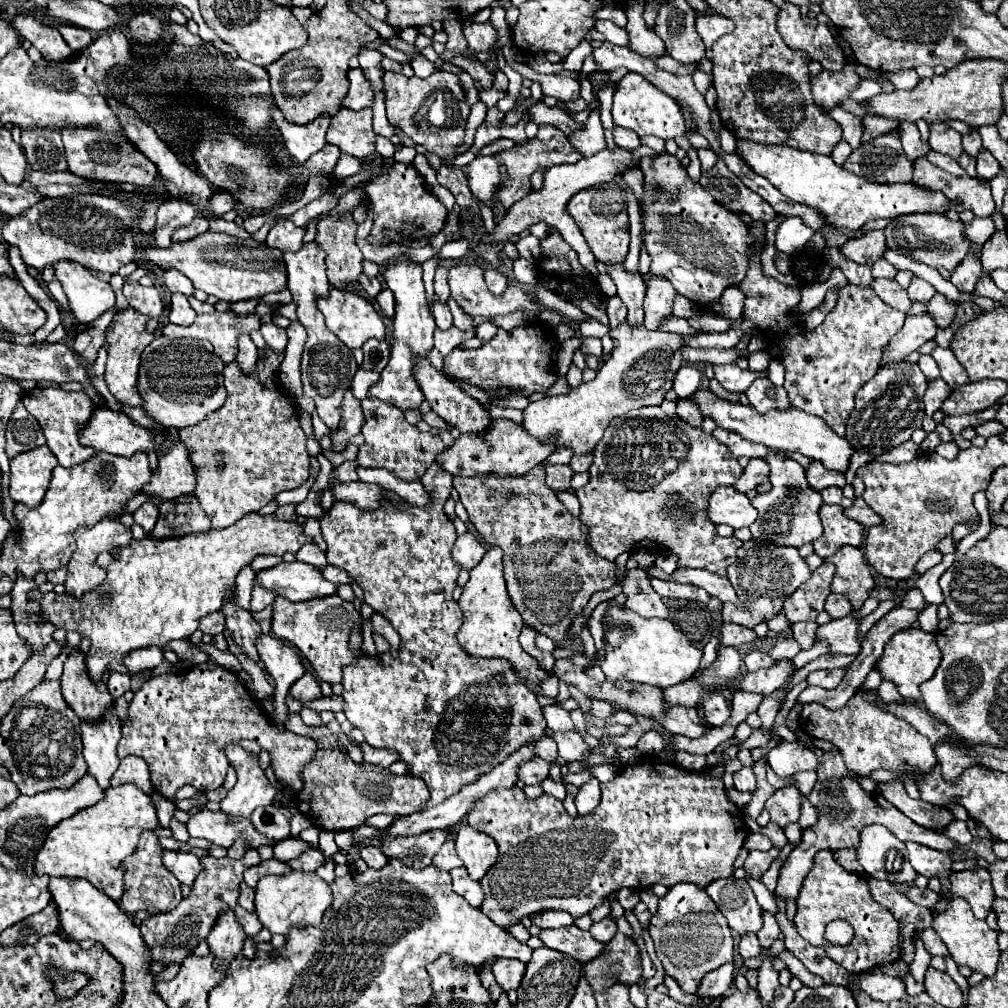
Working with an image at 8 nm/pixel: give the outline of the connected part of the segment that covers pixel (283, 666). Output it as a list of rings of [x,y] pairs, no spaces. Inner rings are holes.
[[[260,635],[256,639],[256,649],[260,659],[264,661],[266,671],[274,677],[276,681],[276,691],[274,691],[274,715],[270,717],[276,725],[284,725],[288,721],[288,707],[286,707],[286,695],[288,687],[304,675],[304,667],[300,663],[298,653],[284,641],[270,637],[270,635]]]

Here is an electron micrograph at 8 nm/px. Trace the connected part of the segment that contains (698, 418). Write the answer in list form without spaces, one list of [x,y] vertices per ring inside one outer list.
[[[678,399],[678,407],[676,407],[676,415],[684,421],[684,423],[688,423],[688,425],[692,425],[692,427],[700,427],[702,425],[702,415],[700,415],[700,411],[696,411],[696,403],[688,403],[686,399]]]

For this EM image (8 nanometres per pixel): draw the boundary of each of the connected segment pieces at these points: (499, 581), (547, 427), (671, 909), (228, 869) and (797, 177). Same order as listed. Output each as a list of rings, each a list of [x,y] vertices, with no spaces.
[[[492,547],[486,551],[482,561],[470,571],[470,579],[464,585],[464,593],[460,597],[460,609],[464,613],[464,623],[458,631],[458,641],[470,655],[476,657],[504,657],[512,661],[512,667],[518,669],[518,675],[528,683],[528,687],[536,693],[538,681],[546,677],[546,673],[538,667],[538,661],[530,657],[518,643],[520,631],[524,627],[520,613],[510,603],[506,593],[506,583],[502,577],[502,551],[500,547]]]
[[[626,323],[612,329],[610,337],[618,339],[618,345],[608,361],[602,363],[594,381],[580,383],[566,395],[534,401],[522,411],[522,427],[528,435],[538,441],[554,439],[556,449],[564,447],[574,455],[586,455],[596,447],[614,417],[626,415],[636,407],[660,405],[664,401],[664,393],[672,387],[672,375],[682,365],[682,355],[678,353],[684,345],[682,339],[660,329],[650,331],[646,327],[638,327],[636,331],[630,331]]]
[[[678,883],[668,889],[660,899],[656,915],[650,919],[648,931],[654,939],[656,955],[662,961],[664,971],[682,987],[684,993],[696,993],[700,979],[708,971],[718,969],[724,963],[732,963],[732,931],[716,903],[694,883]]]
[[[248,849],[248,855],[244,855],[242,859],[230,859],[230,857],[216,859],[216,857],[206,855],[200,859],[200,863],[202,863],[202,871],[198,873],[190,895],[184,897],[176,909],[152,915],[146,921],[142,921],[142,925],[140,925],[142,939],[152,953],[152,959],[156,959],[158,963],[164,963],[164,965],[168,965],[168,963],[182,965],[184,963],[184,959],[196,949],[196,945],[208,937],[208,933],[212,931],[220,913],[228,911],[230,907],[236,907],[238,885],[242,881],[242,873],[246,867],[258,865],[260,855],[256,849]]]
[[[736,141],[736,151],[756,173],[764,175],[788,199],[812,207],[820,213],[824,221],[820,235],[824,237],[826,247],[844,245],[848,233],[860,229],[870,219],[894,219],[898,215],[930,213],[930,211],[942,213],[946,207],[950,207],[950,199],[942,191],[920,187],[914,181],[872,183],[836,165],[832,157],[826,155],[816,155],[792,147],[762,147],[762,143],[756,145],[748,141]]]

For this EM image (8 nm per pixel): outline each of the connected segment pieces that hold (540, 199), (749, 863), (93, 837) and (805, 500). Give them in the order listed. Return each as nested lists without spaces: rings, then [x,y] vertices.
[[[618,147],[616,151],[604,149],[604,151],[600,151],[598,155],[594,155],[592,159],[580,159],[578,163],[572,163],[572,165],[554,165],[554,167],[550,167],[550,169],[548,169],[548,175],[544,175],[544,187],[542,187],[540,191],[534,191],[534,193],[526,195],[522,201],[514,203],[514,205],[508,209],[508,213],[504,215],[504,219],[496,223],[494,235],[484,235],[484,237],[482,237],[482,243],[484,243],[484,245],[476,245],[476,247],[474,247],[474,253],[480,255],[480,257],[484,257],[490,265],[498,267],[498,265],[500,265],[500,257],[502,257],[502,247],[494,247],[494,245],[500,245],[500,243],[504,243],[506,239],[510,239],[512,235],[518,235],[520,231],[528,229],[528,223],[544,221],[544,223],[556,227],[558,233],[574,247],[574,251],[576,251],[578,257],[580,257],[582,267],[584,267],[586,271],[590,271],[590,275],[600,275],[598,269],[596,269],[596,263],[598,263],[598,261],[596,261],[596,257],[592,255],[590,247],[586,245],[584,237],[580,235],[580,229],[576,227],[576,223],[574,223],[574,219],[572,219],[572,215],[568,213],[566,207],[568,207],[570,199],[572,199],[578,191],[582,191],[582,189],[586,189],[586,187],[592,187],[592,185],[610,183],[610,181],[614,179],[614,175],[624,173],[628,167],[638,167],[638,159],[632,159],[630,153],[628,153],[626,149],[622,149],[622,147]]]
[[[750,851],[748,853],[748,859],[744,863],[744,871],[748,877],[752,879],[760,879],[768,867],[772,863],[772,855],[770,853],[760,853],[760,851]]]
[[[124,783],[118,787],[104,789],[104,799],[92,807],[78,811],[76,815],[60,821],[50,829],[34,863],[36,875],[50,877],[84,877],[98,891],[106,893],[118,904],[122,895],[122,861],[132,855],[138,843],[138,835],[144,829],[156,829],[156,809],[150,795],[138,787]]]
[[[770,451],[766,455],[766,461],[770,463],[770,483],[772,483],[772,491],[768,491],[766,495],[772,497],[774,493],[774,501],[770,503],[770,511],[768,515],[760,515],[750,531],[752,531],[752,539],[760,541],[760,543],[772,543],[772,545],[786,545],[786,547],[802,547],[806,543],[812,543],[814,539],[818,539],[822,535],[822,523],[818,517],[818,507],[822,505],[822,497],[818,491],[812,491],[808,487],[808,481],[804,479],[804,467],[798,465],[792,459],[784,459],[778,453]]]

